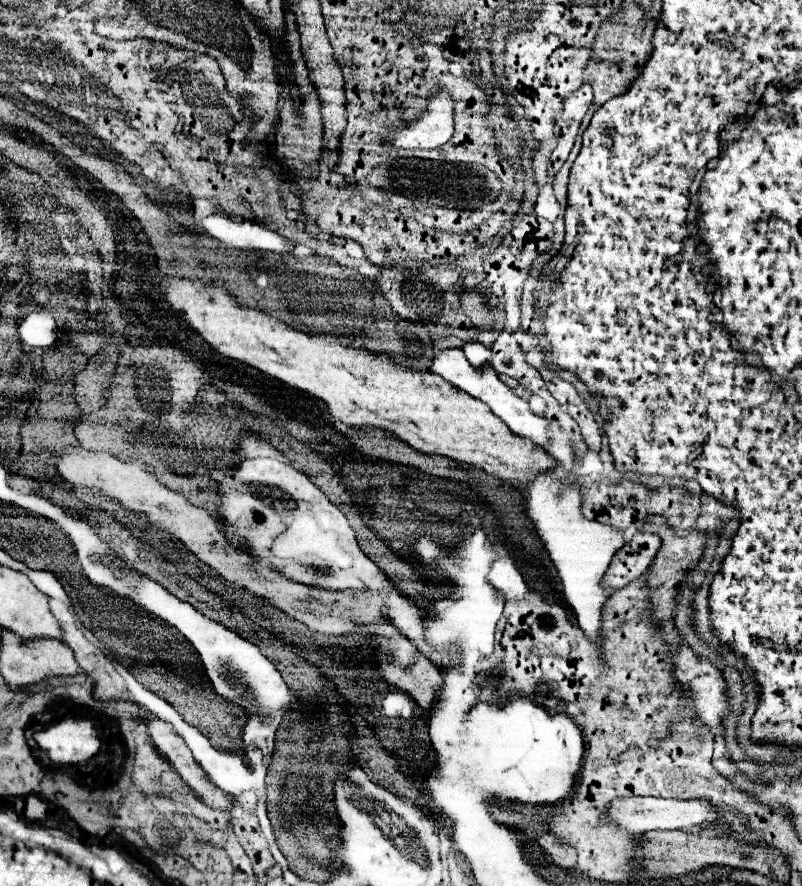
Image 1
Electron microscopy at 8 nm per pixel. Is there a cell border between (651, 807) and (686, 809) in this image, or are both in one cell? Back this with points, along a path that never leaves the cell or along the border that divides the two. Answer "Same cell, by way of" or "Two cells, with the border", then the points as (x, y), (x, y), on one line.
Same cell, by way of (669, 805)

